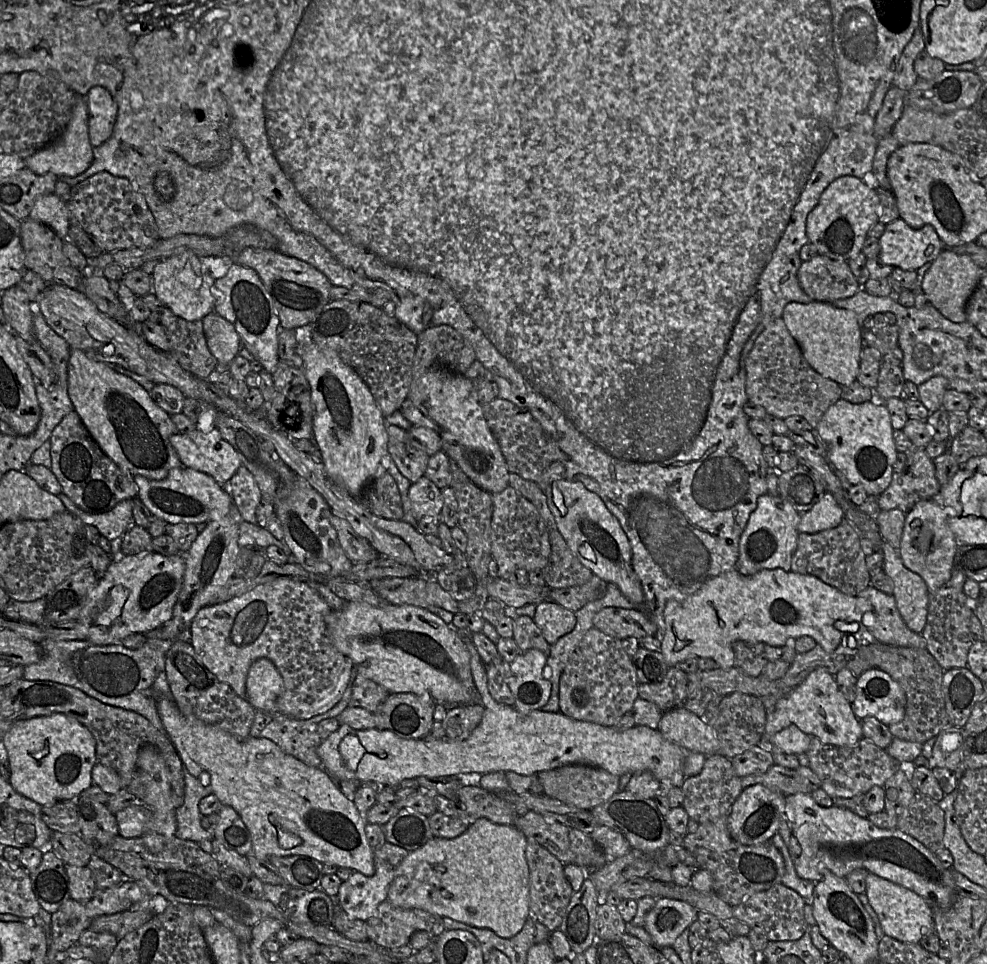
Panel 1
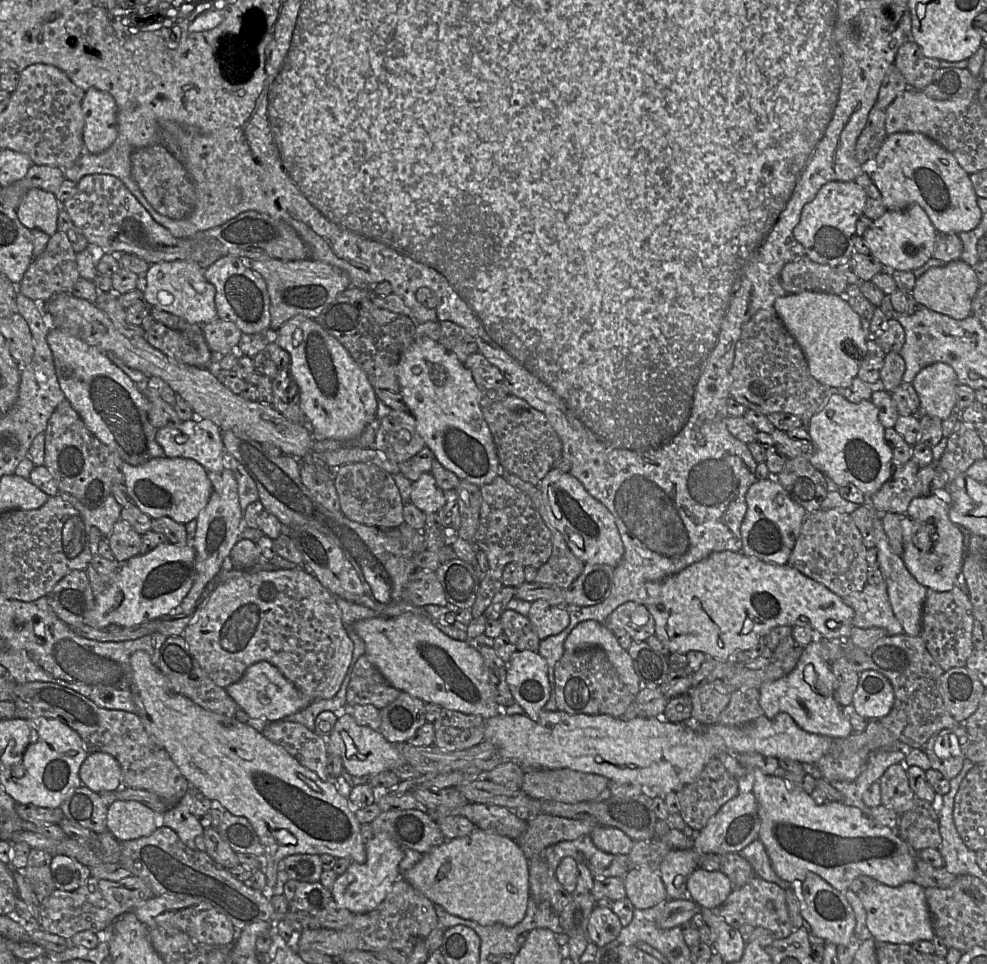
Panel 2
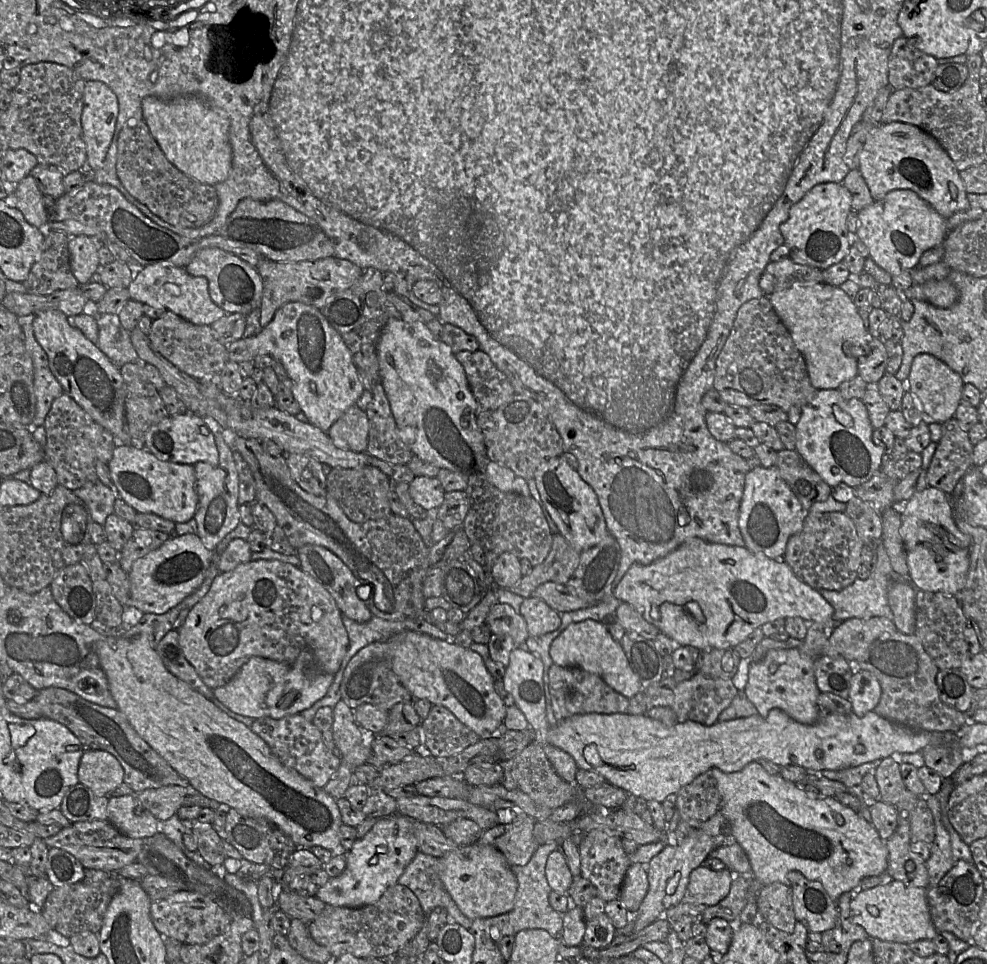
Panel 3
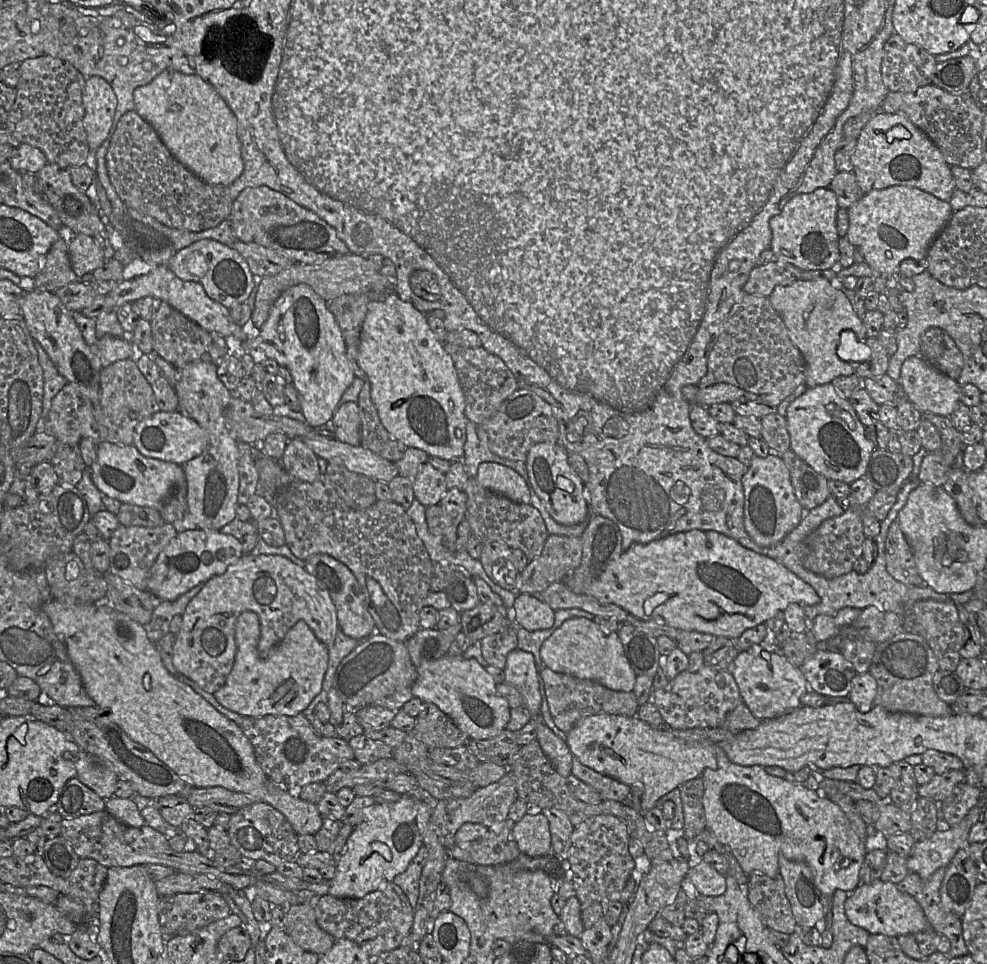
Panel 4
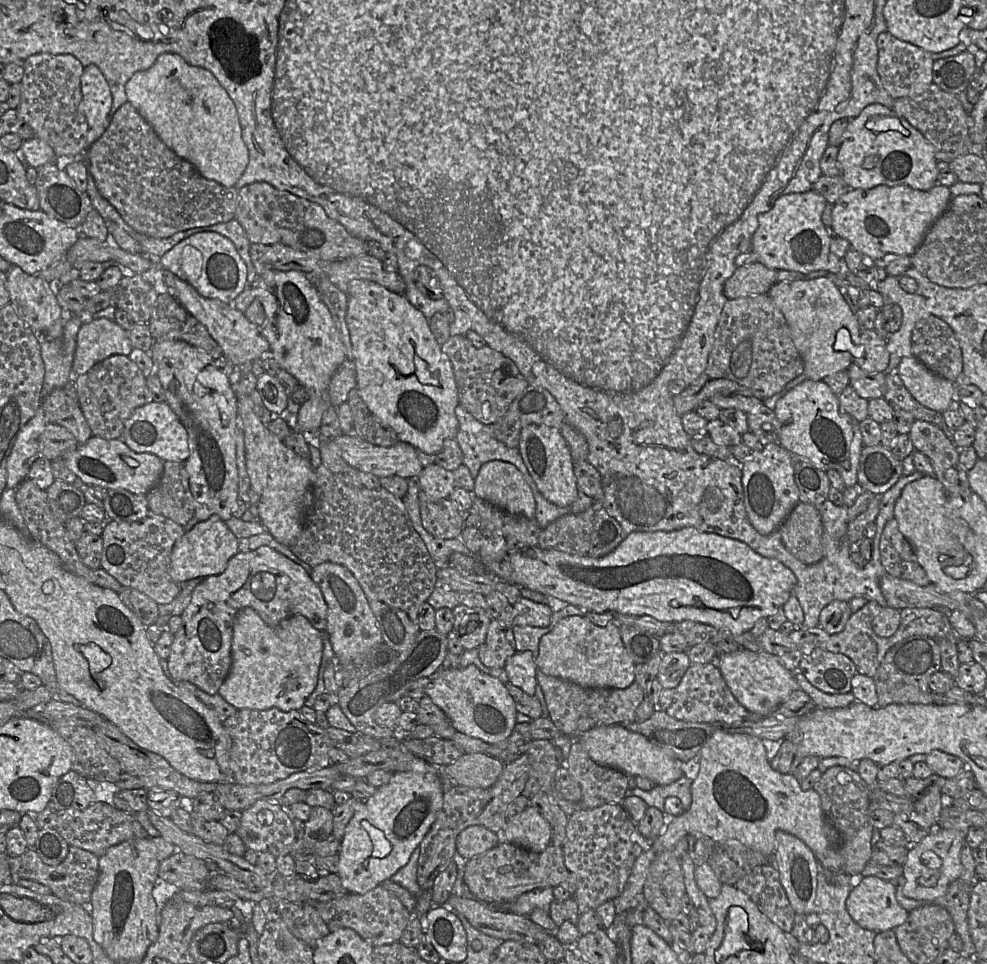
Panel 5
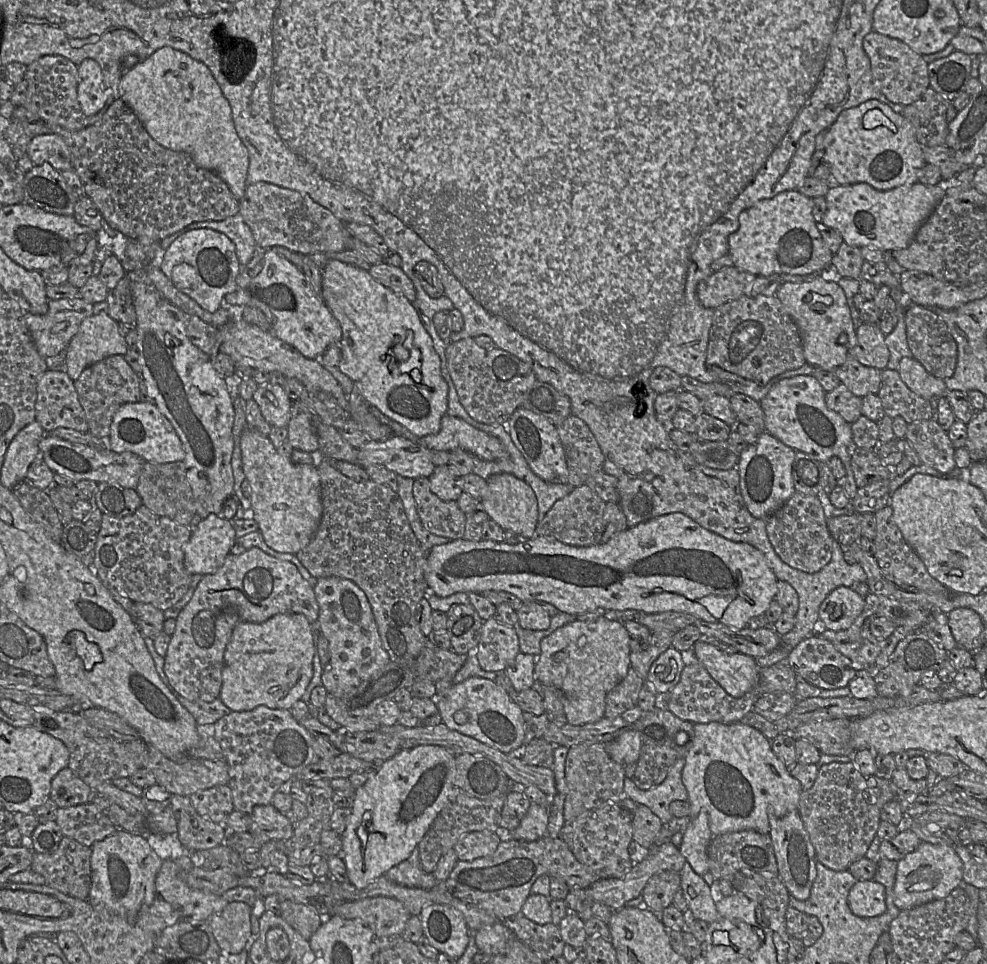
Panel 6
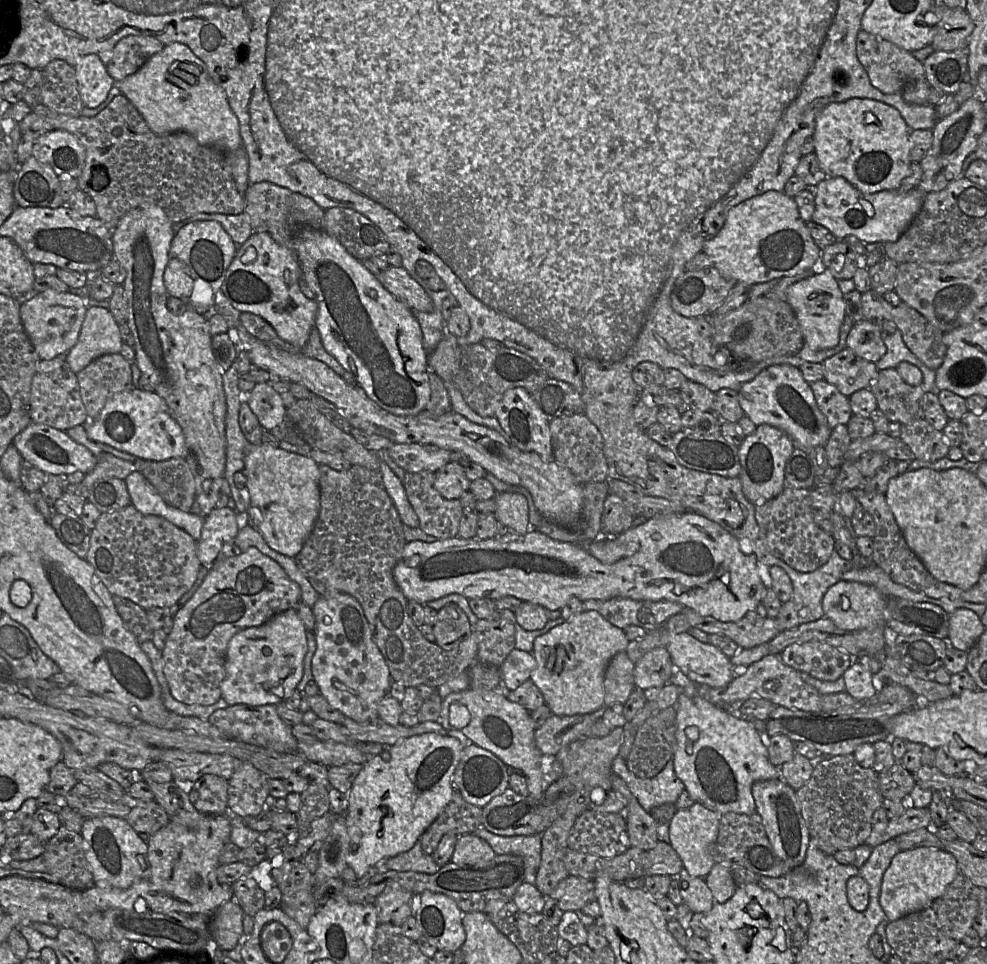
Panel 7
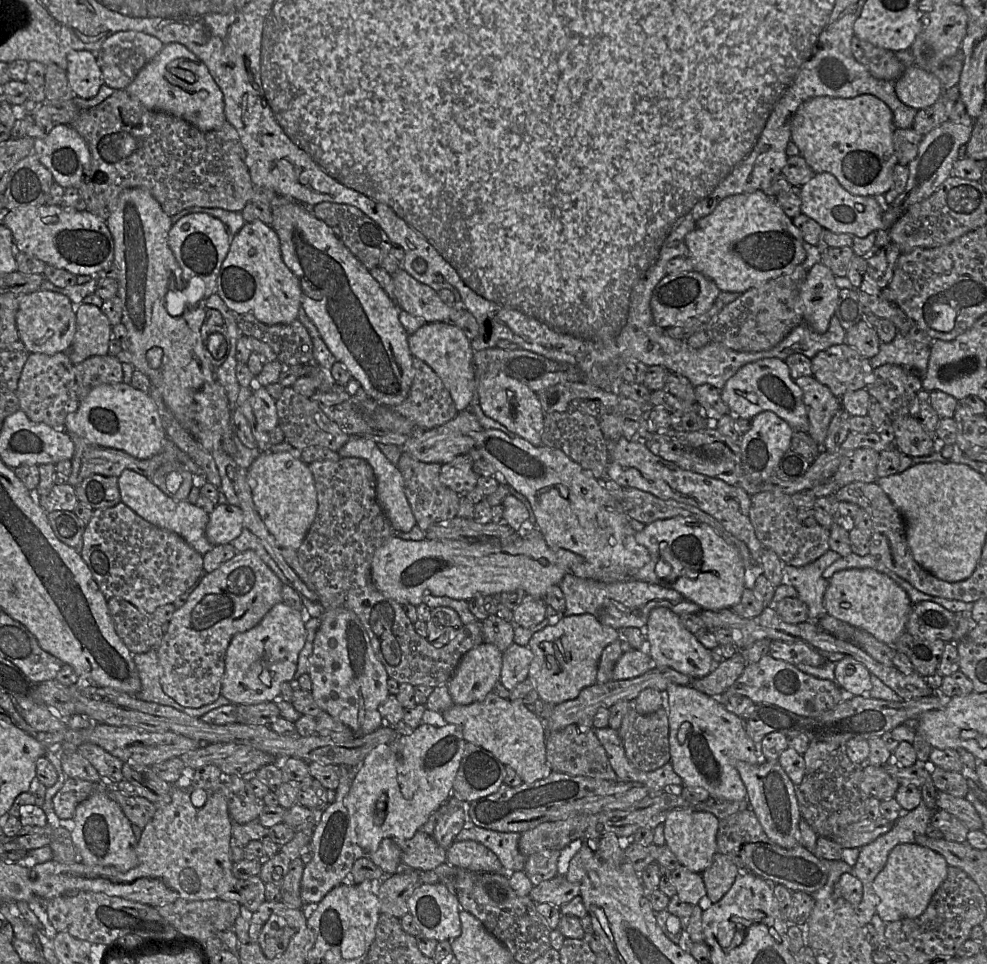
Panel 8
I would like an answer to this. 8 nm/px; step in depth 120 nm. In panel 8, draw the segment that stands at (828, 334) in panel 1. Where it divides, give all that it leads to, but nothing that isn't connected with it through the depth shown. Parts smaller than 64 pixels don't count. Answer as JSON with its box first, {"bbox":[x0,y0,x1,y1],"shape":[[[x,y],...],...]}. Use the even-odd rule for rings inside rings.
{"bbox":[799,265,839,333],"shape":[[[826,265],[812,266],[799,289],[802,321],[815,332],[825,333],[834,316],[839,291],[835,275]]]}

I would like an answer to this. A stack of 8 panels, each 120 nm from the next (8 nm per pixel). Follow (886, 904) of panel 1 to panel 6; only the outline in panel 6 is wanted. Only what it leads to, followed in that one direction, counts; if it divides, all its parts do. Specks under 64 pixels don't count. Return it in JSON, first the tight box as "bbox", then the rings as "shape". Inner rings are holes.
{"bbox":[848,880,886,917],"shape":[[[858,880],[850,889],[848,904],[856,916],[875,917],[886,911],[885,887],[874,880]]]}

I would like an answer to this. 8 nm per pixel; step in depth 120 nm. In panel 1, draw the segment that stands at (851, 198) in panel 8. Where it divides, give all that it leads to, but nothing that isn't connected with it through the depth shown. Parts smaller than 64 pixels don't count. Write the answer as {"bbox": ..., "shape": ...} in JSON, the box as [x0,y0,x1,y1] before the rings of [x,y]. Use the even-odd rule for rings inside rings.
{"bbox":[878,218,946,271],"shape":[[[901,218],[885,225],[878,240],[878,258],[902,270],[917,271],[925,263],[932,263],[946,248],[933,226],[913,229]]]}

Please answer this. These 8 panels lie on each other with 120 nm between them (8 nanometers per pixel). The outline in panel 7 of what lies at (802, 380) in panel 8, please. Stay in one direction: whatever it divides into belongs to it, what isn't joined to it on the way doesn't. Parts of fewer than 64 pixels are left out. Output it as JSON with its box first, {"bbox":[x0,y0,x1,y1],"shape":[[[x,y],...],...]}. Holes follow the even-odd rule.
{"bbox":[810,380,853,429],"shape":[[[825,380],[810,383],[817,406],[826,417],[831,429],[847,424],[853,415],[849,397],[844,396],[836,386]]]}

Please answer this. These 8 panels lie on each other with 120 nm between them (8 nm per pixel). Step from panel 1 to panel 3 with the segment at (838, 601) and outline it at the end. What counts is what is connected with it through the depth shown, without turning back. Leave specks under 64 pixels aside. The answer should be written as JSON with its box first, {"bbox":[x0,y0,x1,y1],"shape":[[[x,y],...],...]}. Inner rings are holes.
{"bbox":[613,538,834,651],"shape":[[[691,538],[648,565],[633,564],[614,587],[613,595],[628,603],[643,618],[669,636],[676,646],[693,646],[700,651],[734,648],[756,628],[779,618],[800,617],[808,623],[834,627],[832,605],[820,592],[796,576],[783,559],[771,559],[748,548],[711,543]]]}

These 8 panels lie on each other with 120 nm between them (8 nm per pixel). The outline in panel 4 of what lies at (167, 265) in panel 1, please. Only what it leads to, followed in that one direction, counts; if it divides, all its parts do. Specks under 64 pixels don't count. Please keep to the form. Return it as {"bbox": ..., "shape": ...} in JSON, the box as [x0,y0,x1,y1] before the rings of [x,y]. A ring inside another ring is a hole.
{"bbox":[106,266,248,345],"shape":[[[158,266],[146,275],[119,282],[106,296],[106,303],[111,308],[118,308],[125,303],[132,303],[147,296],[167,302],[205,330],[217,333],[234,345],[239,345],[248,338],[248,330],[233,322],[229,308],[211,299],[200,283],[180,279],[167,266]]]}

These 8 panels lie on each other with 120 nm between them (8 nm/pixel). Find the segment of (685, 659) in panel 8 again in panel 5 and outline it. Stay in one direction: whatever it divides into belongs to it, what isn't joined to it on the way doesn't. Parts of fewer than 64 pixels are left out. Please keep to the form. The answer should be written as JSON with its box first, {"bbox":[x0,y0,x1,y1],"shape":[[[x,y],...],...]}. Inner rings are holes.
{"bbox":[715,649,798,717],"shape":[[[739,649],[717,655],[715,662],[733,696],[752,715],[766,717],[774,714],[789,695],[798,689],[794,673],[786,669],[776,656],[764,651]]]}

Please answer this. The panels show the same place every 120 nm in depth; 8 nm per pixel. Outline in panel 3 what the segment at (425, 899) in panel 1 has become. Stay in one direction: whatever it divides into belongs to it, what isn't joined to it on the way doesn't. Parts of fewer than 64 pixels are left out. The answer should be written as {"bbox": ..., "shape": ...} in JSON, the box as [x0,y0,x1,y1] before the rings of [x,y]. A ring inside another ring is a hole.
{"bbox":[438,842,517,919],"shape":[[[478,842],[460,846],[439,858],[438,875],[460,911],[470,919],[498,916],[514,907],[517,878],[505,856],[493,846]]]}

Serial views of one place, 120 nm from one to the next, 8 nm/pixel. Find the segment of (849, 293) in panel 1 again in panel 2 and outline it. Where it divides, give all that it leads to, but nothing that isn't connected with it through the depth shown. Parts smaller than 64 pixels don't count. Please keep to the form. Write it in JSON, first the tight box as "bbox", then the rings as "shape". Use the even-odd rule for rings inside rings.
{"bbox":[780,256,849,296],"shape":[[[806,256],[787,262],[781,270],[780,282],[788,294],[814,291],[845,296],[849,285],[835,267],[813,262]]]}

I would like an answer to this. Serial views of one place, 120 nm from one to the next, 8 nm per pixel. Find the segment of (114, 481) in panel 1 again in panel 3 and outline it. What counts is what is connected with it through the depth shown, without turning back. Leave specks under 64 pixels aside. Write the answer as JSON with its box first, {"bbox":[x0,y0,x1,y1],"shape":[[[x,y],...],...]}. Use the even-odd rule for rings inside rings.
{"bbox":[43,392,118,490],"shape":[[[65,392],[53,401],[43,427],[46,430],[45,461],[54,468],[58,484],[75,490],[99,480],[95,463],[108,464],[118,444],[111,432],[98,424]]]}

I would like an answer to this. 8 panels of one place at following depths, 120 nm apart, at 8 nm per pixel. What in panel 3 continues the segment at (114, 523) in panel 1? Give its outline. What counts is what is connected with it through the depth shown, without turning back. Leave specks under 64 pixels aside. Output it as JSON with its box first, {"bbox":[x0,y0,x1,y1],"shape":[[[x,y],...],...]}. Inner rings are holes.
{"bbox":[73,480,117,526],"shape":[[[100,480],[89,482],[73,492],[87,504],[94,522],[103,526],[107,517],[114,513],[117,493]]]}

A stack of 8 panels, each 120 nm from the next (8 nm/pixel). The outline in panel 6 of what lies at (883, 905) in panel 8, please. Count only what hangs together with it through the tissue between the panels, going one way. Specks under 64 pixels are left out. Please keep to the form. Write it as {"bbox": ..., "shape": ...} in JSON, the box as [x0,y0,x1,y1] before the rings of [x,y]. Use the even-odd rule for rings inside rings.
{"bbox":[894,842,963,910],"shape":[[[921,842],[919,847],[897,862],[894,903],[900,910],[948,896],[963,881],[963,862],[954,848]]]}

